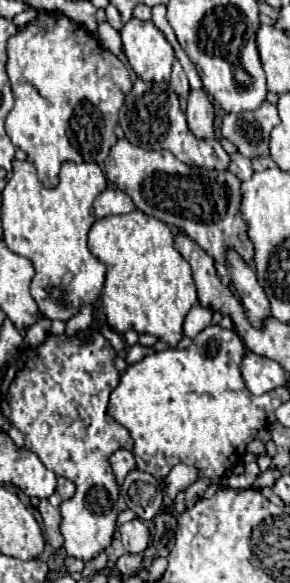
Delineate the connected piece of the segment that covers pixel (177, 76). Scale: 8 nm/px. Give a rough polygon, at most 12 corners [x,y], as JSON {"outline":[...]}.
{"outline":[[179,62],[169,84],[179,96],[189,96],[189,82]]}

